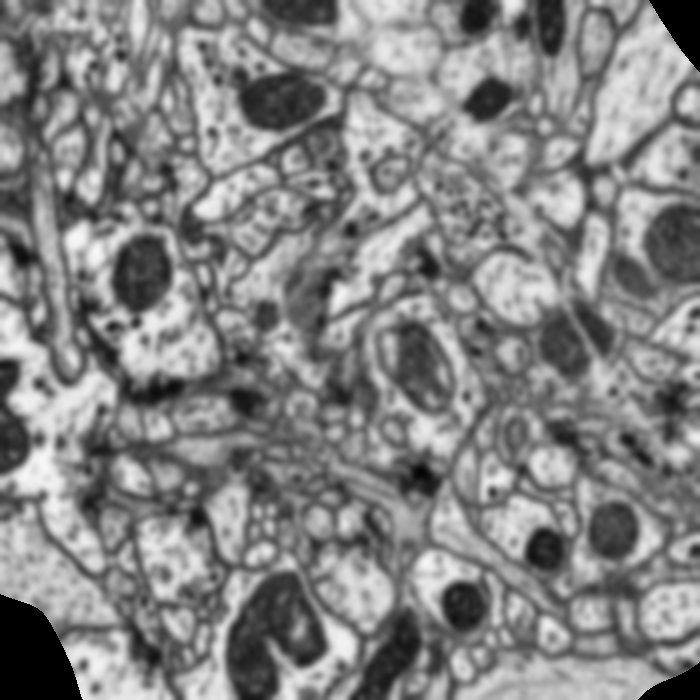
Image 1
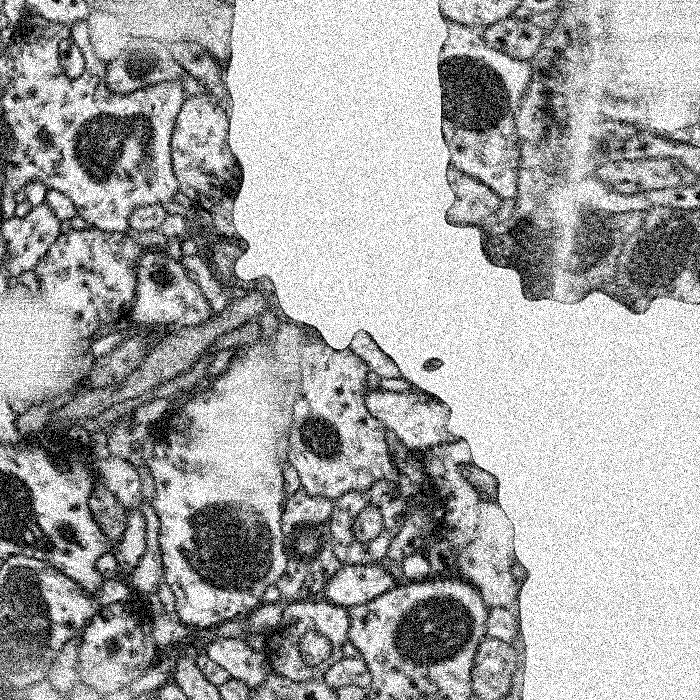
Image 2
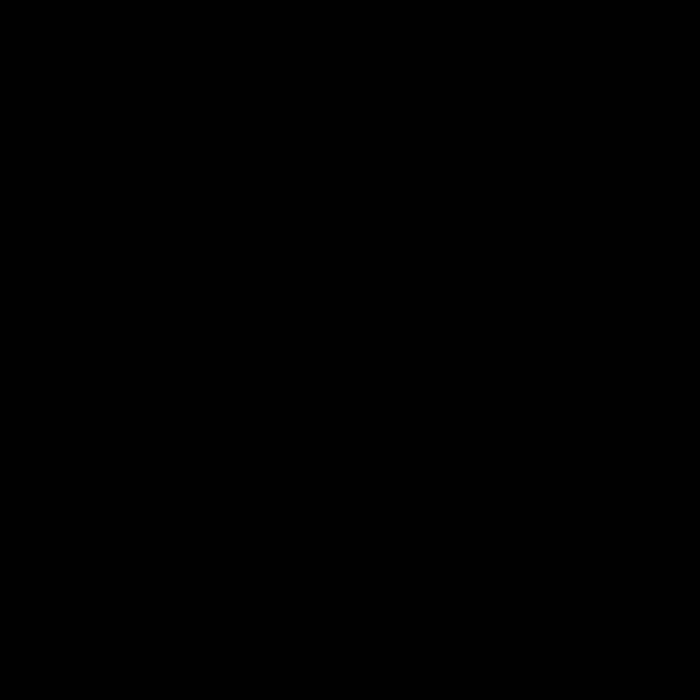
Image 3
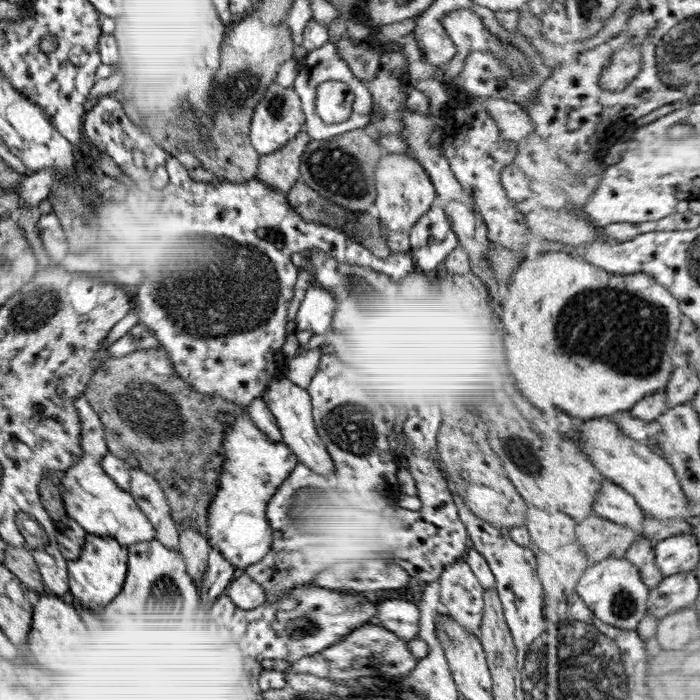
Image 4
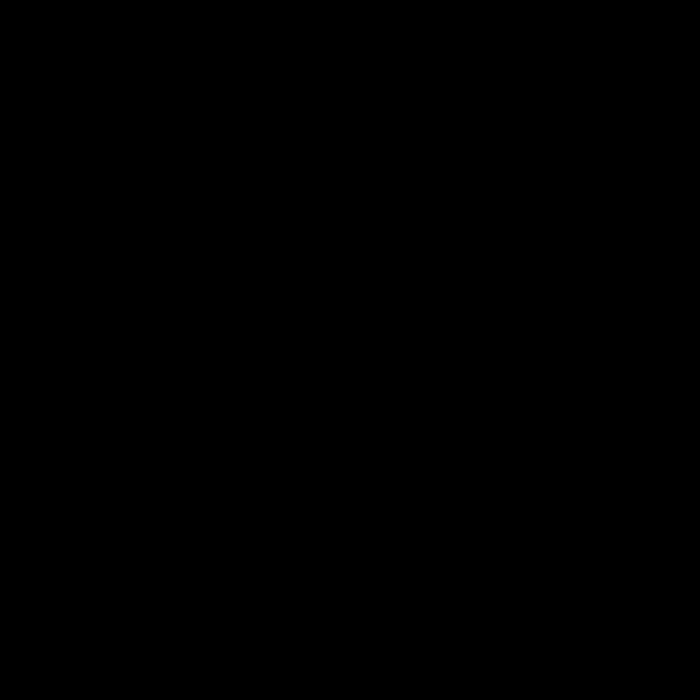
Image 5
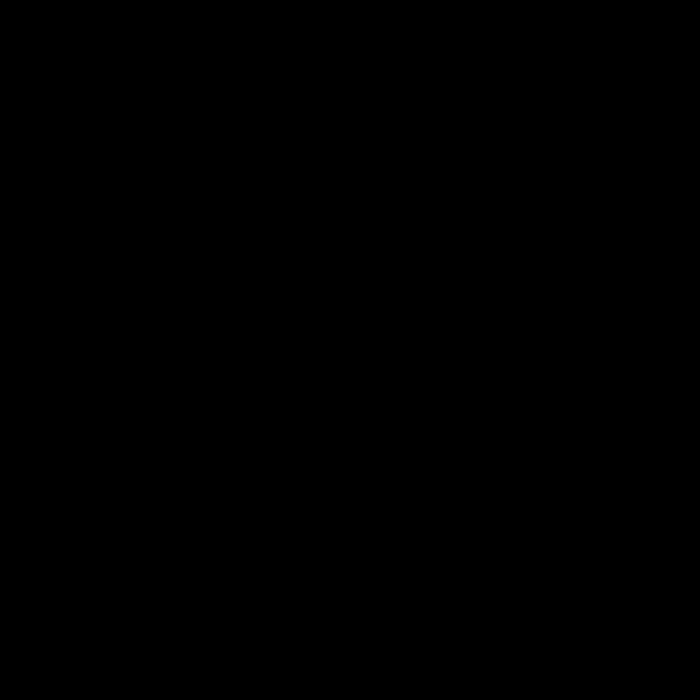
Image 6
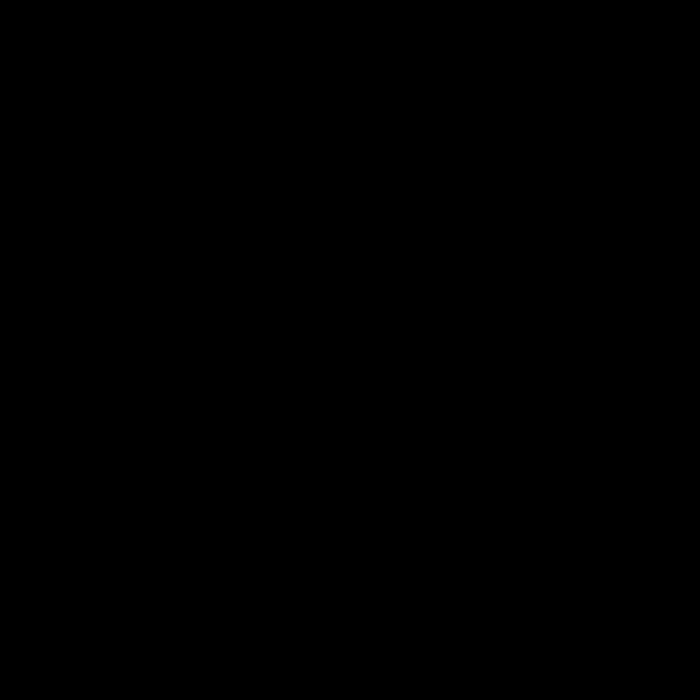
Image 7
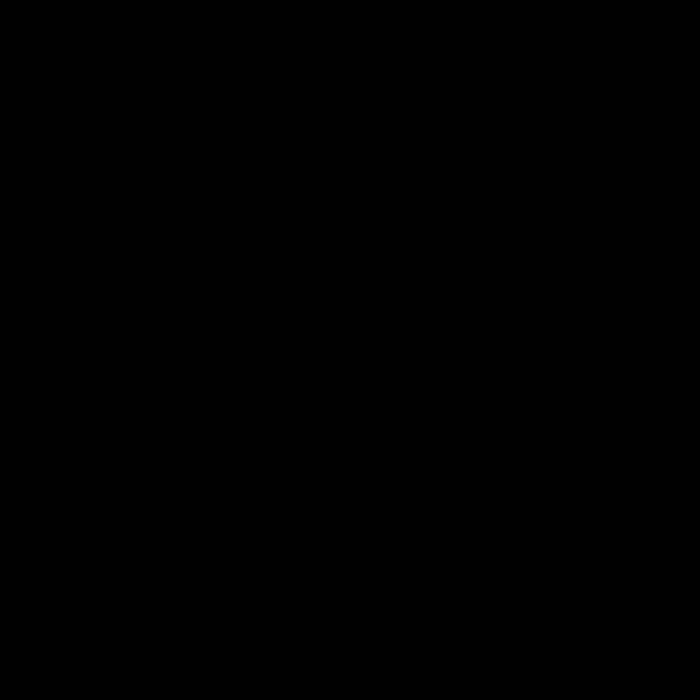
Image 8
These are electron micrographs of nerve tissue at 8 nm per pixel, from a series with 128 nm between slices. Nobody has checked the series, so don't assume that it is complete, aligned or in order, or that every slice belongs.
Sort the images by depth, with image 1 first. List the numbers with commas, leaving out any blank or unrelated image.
1, 2, 4

